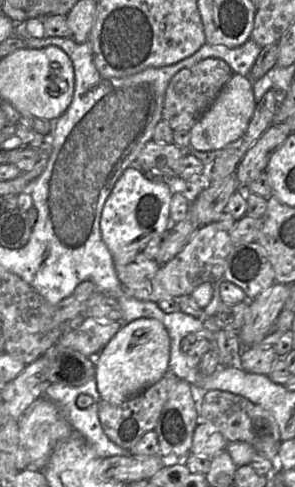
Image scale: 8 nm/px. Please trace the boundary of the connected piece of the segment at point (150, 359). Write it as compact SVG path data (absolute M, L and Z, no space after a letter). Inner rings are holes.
M152 318L124 325L95 357L95 379L102 400L120 405L157 383L169 370L170 337L165 326Z

